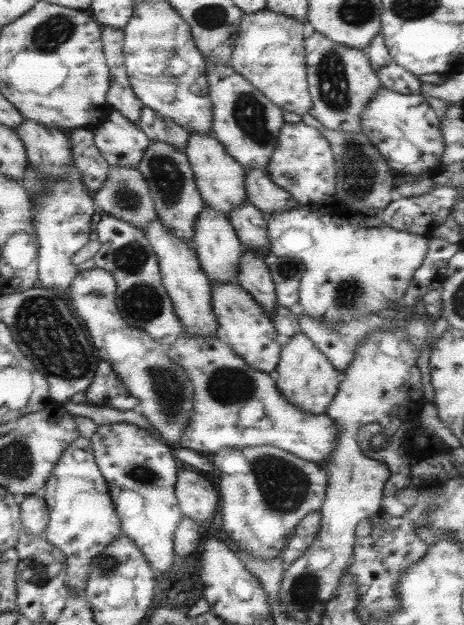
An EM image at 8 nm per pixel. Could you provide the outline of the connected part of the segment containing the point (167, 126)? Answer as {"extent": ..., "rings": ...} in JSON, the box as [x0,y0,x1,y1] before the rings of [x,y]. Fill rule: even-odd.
{"extent":[136,105,188,152],"rings":[[[143,105],[136,127],[145,133],[150,142],[164,142],[179,152],[184,152],[188,134],[169,118],[159,116],[154,110]]]}

